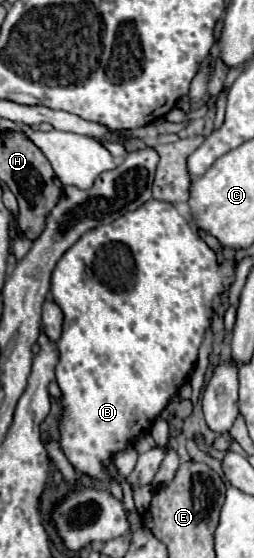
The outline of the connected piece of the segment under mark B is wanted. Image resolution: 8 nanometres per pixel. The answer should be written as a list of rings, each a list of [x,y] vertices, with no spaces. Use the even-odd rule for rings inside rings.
[[[147,201],[145,205],[141,205],[141,209],[135,209],[133,213],[125,213],[125,217],[119,217],[117,221],[109,223],[109,225],[99,225],[97,229],[87,231],[55,265],[53,269],[53,277],[51,277],[51,295],[55,299],[55,303],[63,309],[65,315],[65,323],[63,323],[63,335],[61,341],[57,343],[59,351],[61,351],[61,359],[57,363],[57,383],[63,391],[63,421],[61,421],[61,447],[65,457],[69,459],[69,463],[79,471],[79,473],[87,473],[93,479],[107,479],[109,477],[103,473],[103,465],[107,463],[107,469],[111,475],[115,473],[113,467],[113,457],[117,453],[121,453],[123,449],[131,447],[133,441],[139,435],[147,435],[151,431],[153,419],[165,409],[165,405],[171,401],[171,397],[181,389],[181,385],[185,383],[185,379],[189,377],[189,373],[193,373],[195,369],[195,361],[197,361],[197,351],[199,345],[203,341],[203,333],[205,329],[211,325],[211,319],[215,315],[213,307],[215,307],[215,299],[233,283],[235,279],[235,263],[233,259],[225,259],[223,265],[217,265],[215,253],[205,245],[205,241],[195,233],[195,229],[191,227],[191,223],[181,217],[177,213],[177,209],[173,209],[173,205],[165,205],[163,201]]]

